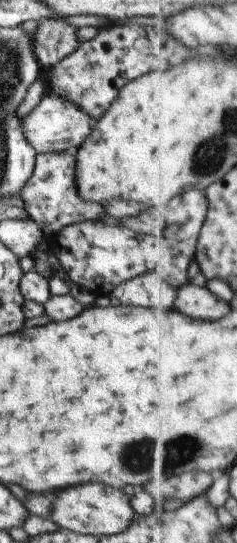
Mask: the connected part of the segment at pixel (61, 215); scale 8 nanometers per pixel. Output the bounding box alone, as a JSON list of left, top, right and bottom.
[21,151,107,238]

